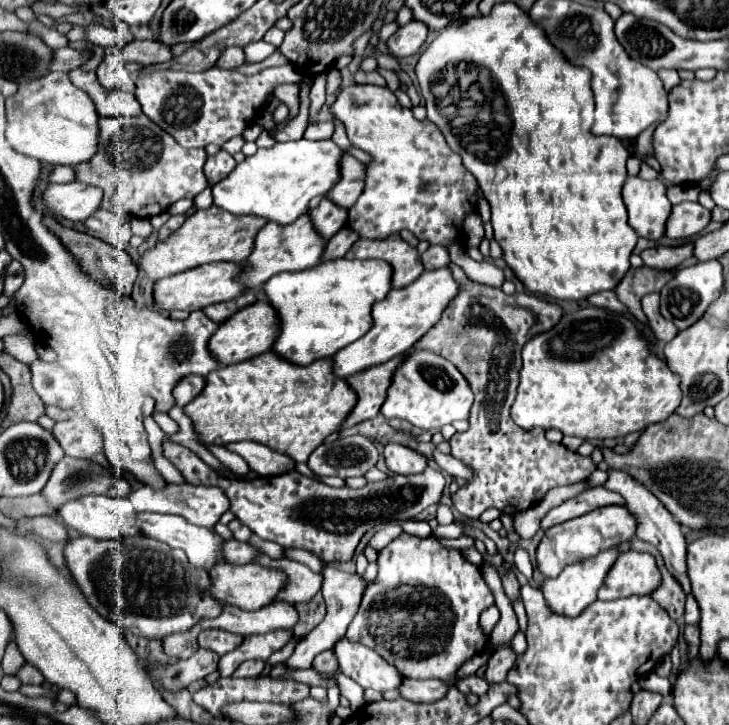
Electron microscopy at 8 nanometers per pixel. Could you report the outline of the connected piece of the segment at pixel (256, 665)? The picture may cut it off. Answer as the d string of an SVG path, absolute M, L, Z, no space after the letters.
M248 660L248 662L240 664L232 676L246 676L246 678L252 678L252 676L258 676L258 674L264 670L264 666L266 666L266 664L264 664L262 660Z

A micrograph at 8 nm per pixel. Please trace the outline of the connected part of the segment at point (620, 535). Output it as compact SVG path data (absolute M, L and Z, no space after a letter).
M604 506L596 512L588 512L588 516L580 516L576 520L558 524L556 528L548 528L536 550L536 566L544 578L556 578L564 570L564 566L596 556L598 552L618 546L622 542L628 542L634 532L636 520L626 506Z

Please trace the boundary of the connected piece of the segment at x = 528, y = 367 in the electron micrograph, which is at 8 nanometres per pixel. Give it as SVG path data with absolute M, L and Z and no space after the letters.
M582 308L564 314L560 322L548 332L536 334L522 348L522 368L516 402L510 410L512 420L524 428L556 428L564 436L578 436L582 440L620 438L630 432L644 430L648 424L666 420L680 404L680 378L670 372L668 364L648 352L648 344L640 338L638 328L624 314L604 308Z

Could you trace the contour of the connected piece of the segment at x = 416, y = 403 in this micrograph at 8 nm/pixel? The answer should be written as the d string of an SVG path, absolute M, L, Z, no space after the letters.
M416 350L394 372L386 402L382 404L380 412L386 420L400 418L408 420L420 430L440 430L456 420L468 420L472 402L474 396L470 384L452 362L430 350Z

